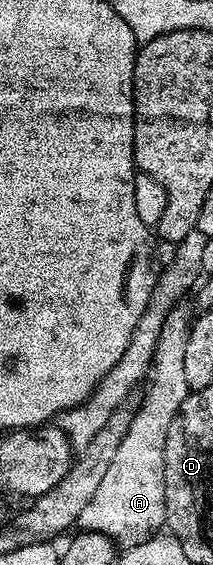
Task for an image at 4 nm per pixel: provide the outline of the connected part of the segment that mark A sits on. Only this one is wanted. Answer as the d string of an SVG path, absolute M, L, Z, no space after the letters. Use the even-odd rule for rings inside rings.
M175 306L167 314L151 369L145 378L147 388L143 391L143 404L134 408L129 433L121 437L121 445L101 480L97 493L93 493L89 505L85 505L85 509L81 509L79 514L78 526L82 530L105 533L105 537L109 537L123 549L141 545L167 522L165 439L169 425L173 425L173 417L189 393L185 381L185 341L189 330L189 315L187 319L187 311L183 307Z

